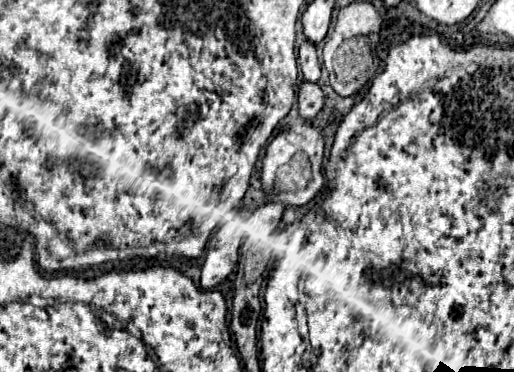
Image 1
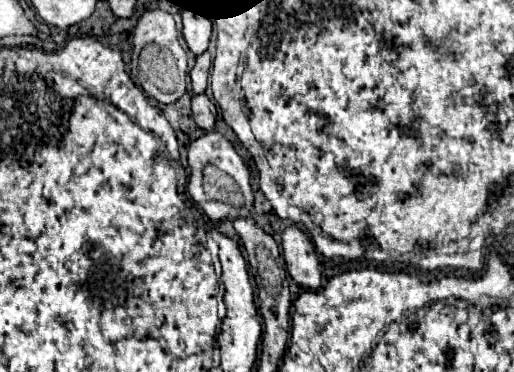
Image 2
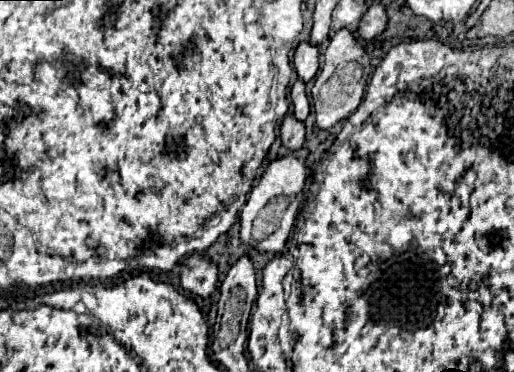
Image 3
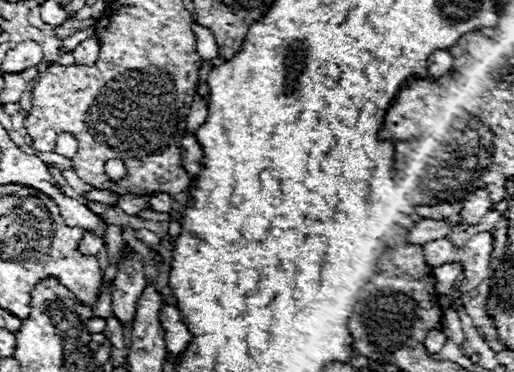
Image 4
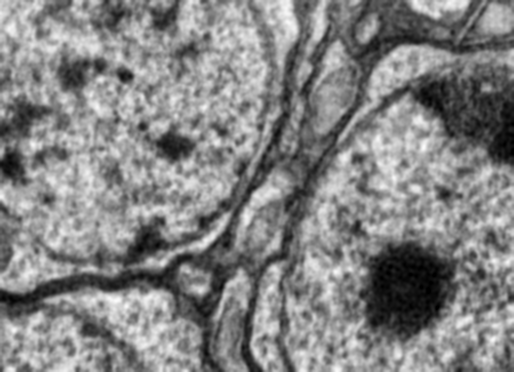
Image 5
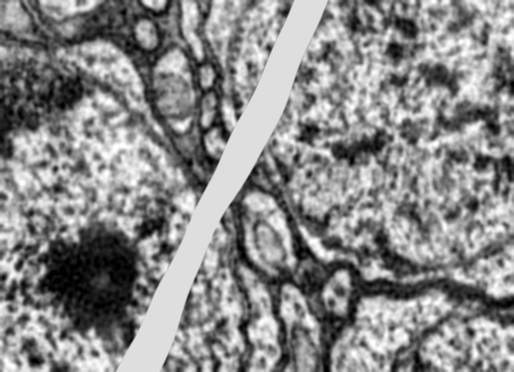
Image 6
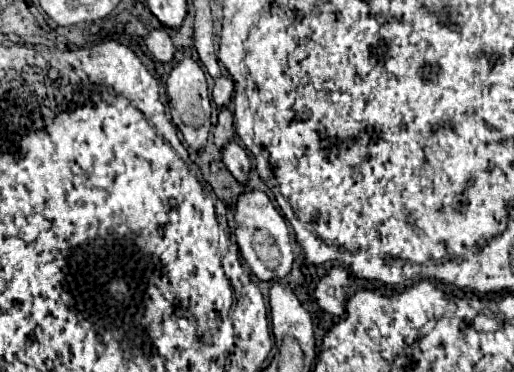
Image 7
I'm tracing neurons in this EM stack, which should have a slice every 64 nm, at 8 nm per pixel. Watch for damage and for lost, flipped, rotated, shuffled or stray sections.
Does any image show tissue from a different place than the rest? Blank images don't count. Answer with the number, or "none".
4

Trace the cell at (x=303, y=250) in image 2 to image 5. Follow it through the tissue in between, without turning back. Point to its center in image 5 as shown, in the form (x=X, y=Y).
(x=196, y=283)

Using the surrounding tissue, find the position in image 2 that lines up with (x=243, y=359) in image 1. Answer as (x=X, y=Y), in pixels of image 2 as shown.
(x=274, y=356)

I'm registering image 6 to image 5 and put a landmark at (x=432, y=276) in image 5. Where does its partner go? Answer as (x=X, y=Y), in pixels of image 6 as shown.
(x=67, y=269)

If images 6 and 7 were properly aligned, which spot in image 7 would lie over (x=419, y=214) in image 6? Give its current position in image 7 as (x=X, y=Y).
(x=409, y=209)

